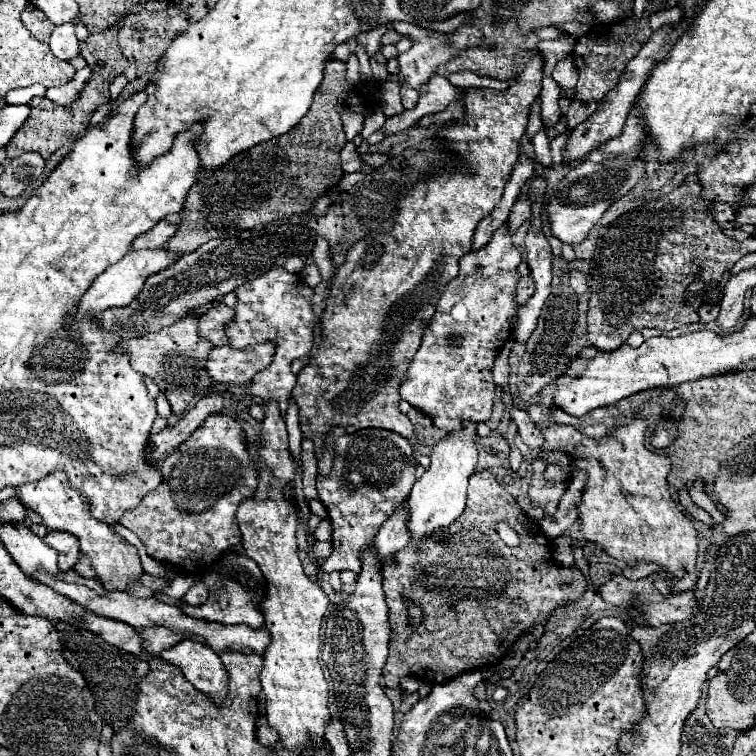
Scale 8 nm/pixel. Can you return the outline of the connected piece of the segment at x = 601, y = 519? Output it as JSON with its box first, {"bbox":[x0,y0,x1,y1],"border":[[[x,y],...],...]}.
{"bbox":[527,377,697,595],"border":[[[555,377],[551,383],[543,385],[537,393],[537,403],[527,405],[527,413],[533,423],[543,433],[543,447],[539,459],[547,463],[545,479],[549,483],[563,483],[575,475],[575,471],[585,471],[587,483],[581,491],[579,529],[583,539],[593,541],[603,547],[611,557],[623,559],[627,565],[635,561],[653,561],[667,567],[667,573],[677,577],[677,583],[657,581],[659,593],[667,595],[673,591],[687,591],[695,587],[695,559],[697,559],[697,529],[689,515],[685,515],[673,503],[667,489],[667,473],[671,471],[671,459],[667,455],[657,455],[645,447],[645,419],[631,419],[623,427],[615,427],[609,435],[593,439],[577,431],[573,425],[559,425],[551,419],[553,393],[557,385]]]}

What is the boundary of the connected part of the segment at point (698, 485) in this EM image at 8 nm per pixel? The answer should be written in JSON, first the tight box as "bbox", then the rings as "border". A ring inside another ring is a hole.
{"bbox":[689,479,724,524],"border":[[[696,479],[693,487],[689,490],[692,501],[708,512],[717,524],[724,520],[724,515],[716,508],[712,499],[704,492],[701,479]]]}

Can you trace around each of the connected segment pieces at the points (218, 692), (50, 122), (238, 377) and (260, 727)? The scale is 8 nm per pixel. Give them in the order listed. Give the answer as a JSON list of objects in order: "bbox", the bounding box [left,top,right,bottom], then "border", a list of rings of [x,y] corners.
[{"bbox":[161,639,229,707],"border":[[[185,639],[175,647],[163,651],[161,657],[181,667],[183,675],[193,683],[193,687],[205,693],[215,707],[221,707],[225,703],[229,691],[229,673],[211,647]]]},{"bbox":[25,97,91,159],"border":[[[33,97],[31,115],[25,121],[27,151],[49,159],[59,147],[73,145],[89,125],[91,113],[65,109],[47,97]]]},{"bbox":[205,341,277,385],"border":[[[273,341],[257,343],[251,347],[235,349],[229,345],[213,347],[207,355],[205,369],[209,371],[213,385],[219,383],[251,383],[257,371],[263,371],[275,357],[277,345]]]},{"bbox":[257,717,279,747],"border":[[[259,717],[259,721],[257,721],[257,739],[263,745],[269,745],[269,747],[275,747],[279,743],[277,731],[273,731],[273,727],[267,725],[267,719],[265,717]]]}]

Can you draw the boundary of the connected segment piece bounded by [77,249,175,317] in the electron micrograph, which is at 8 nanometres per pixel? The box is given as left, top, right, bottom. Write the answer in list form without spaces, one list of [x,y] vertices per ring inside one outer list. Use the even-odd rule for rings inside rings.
[[[147,249],[147,251],[129,251],[121,261],[113,263],[111,267],[107,267],[95,281],[93,285],[85,291],[85,295],[81,297],[81,303],[77,305],[77,311],[83,315],[99,315],[105,309],[111,307],[125,307],[129,305],[137,293],[141,291],[145,279],[165,267],[169,267],[175,261],[175,257],[171,257],[165,249]]]

